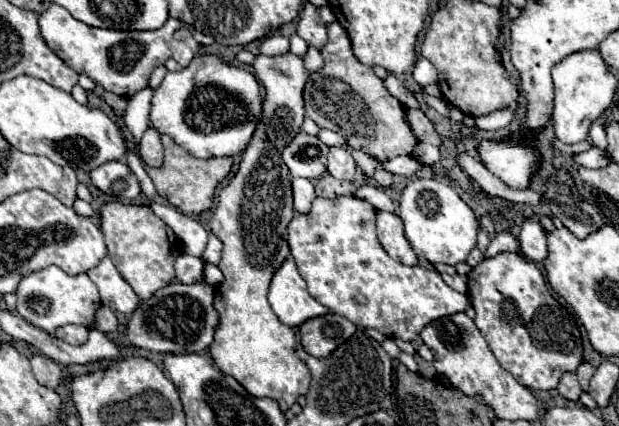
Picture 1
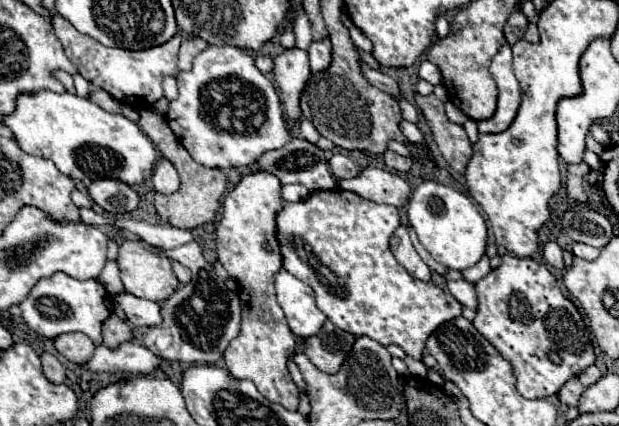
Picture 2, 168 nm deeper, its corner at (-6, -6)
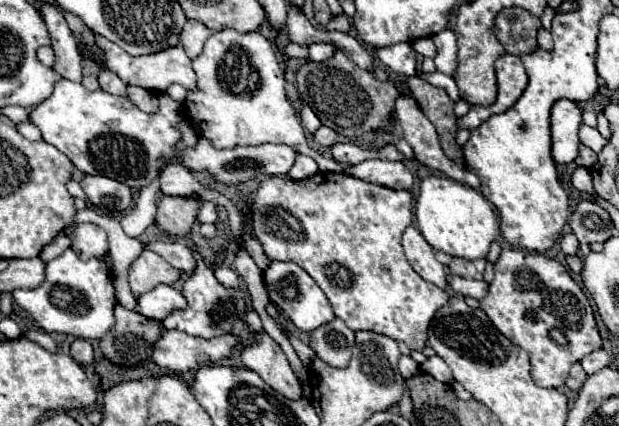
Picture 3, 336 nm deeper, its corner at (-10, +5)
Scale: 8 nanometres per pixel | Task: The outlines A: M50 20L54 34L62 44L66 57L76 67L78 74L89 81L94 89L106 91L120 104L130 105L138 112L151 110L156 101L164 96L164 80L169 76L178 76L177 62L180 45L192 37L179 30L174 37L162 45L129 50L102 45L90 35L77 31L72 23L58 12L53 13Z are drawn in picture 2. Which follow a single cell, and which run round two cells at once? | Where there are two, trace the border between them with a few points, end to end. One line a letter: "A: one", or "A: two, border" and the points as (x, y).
A: one

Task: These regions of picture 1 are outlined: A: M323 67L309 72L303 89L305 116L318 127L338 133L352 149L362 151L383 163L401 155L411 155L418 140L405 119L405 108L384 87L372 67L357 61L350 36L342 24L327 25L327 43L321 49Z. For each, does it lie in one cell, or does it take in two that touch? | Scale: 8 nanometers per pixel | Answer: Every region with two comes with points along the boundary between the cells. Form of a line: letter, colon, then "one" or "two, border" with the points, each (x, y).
A: one

